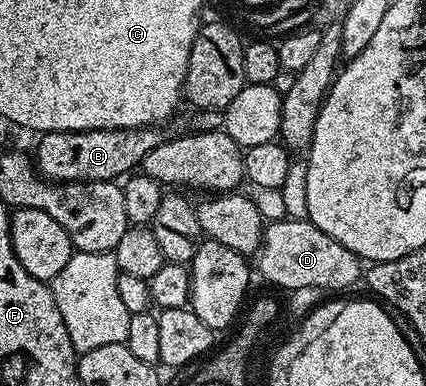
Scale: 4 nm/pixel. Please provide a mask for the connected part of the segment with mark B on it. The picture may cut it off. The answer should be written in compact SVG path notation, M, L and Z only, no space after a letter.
M158 127L145 129L89 129L83 133L47 133L39 136L38 150L33 150L32 160L39 173L47 181L118 181L133 174L141 166L144 155L152 147L160 147L164 140L163 130Z

